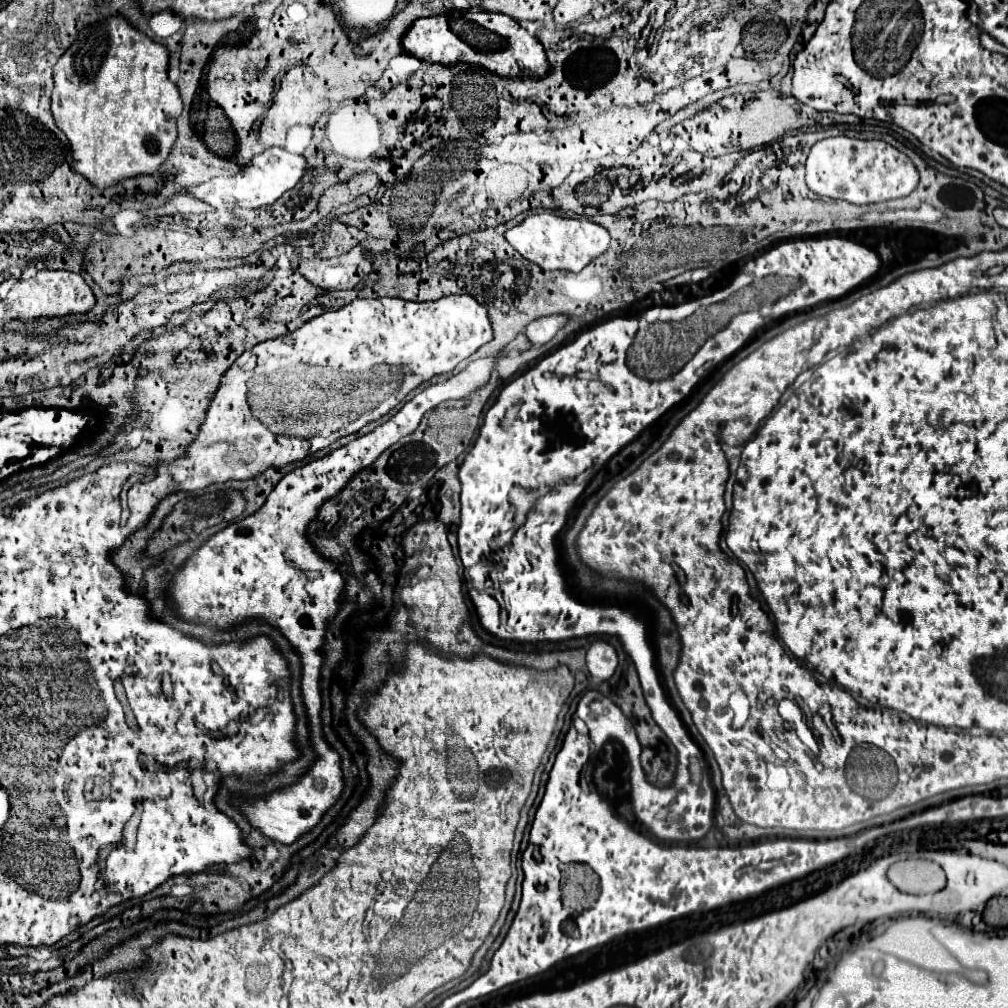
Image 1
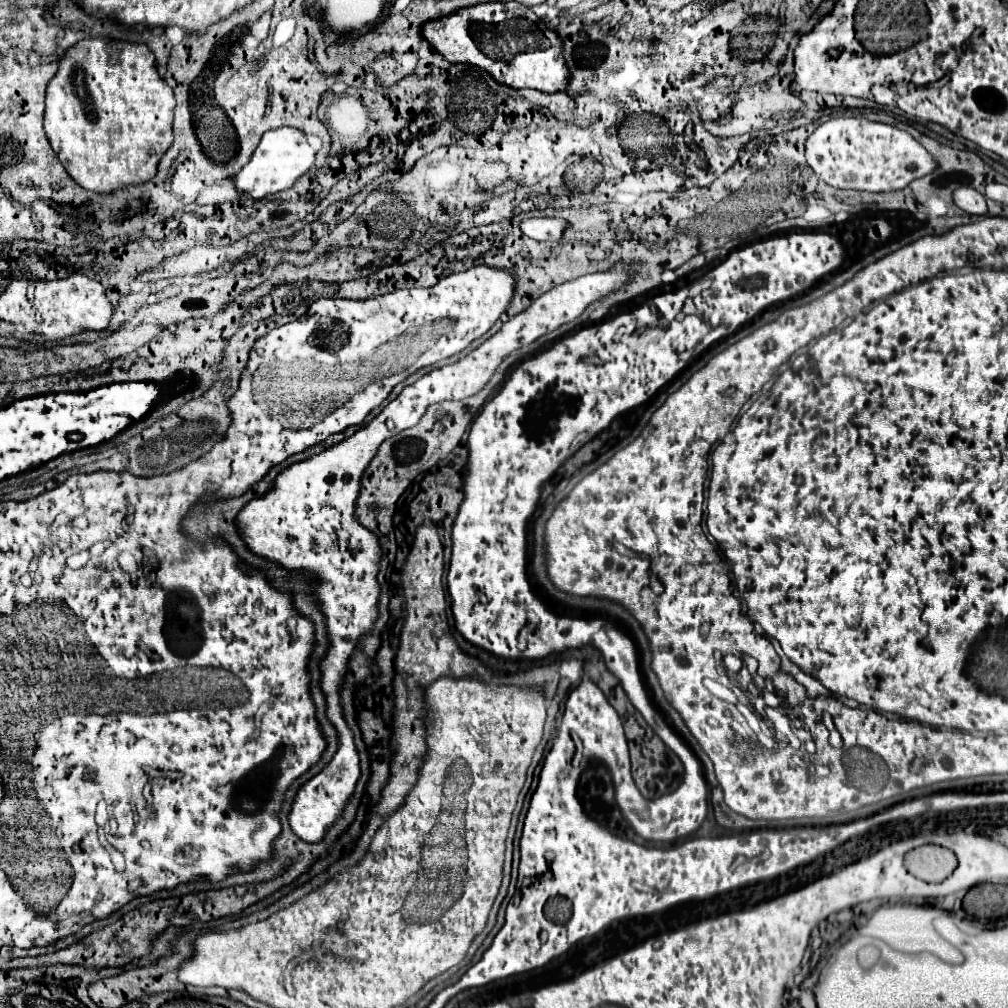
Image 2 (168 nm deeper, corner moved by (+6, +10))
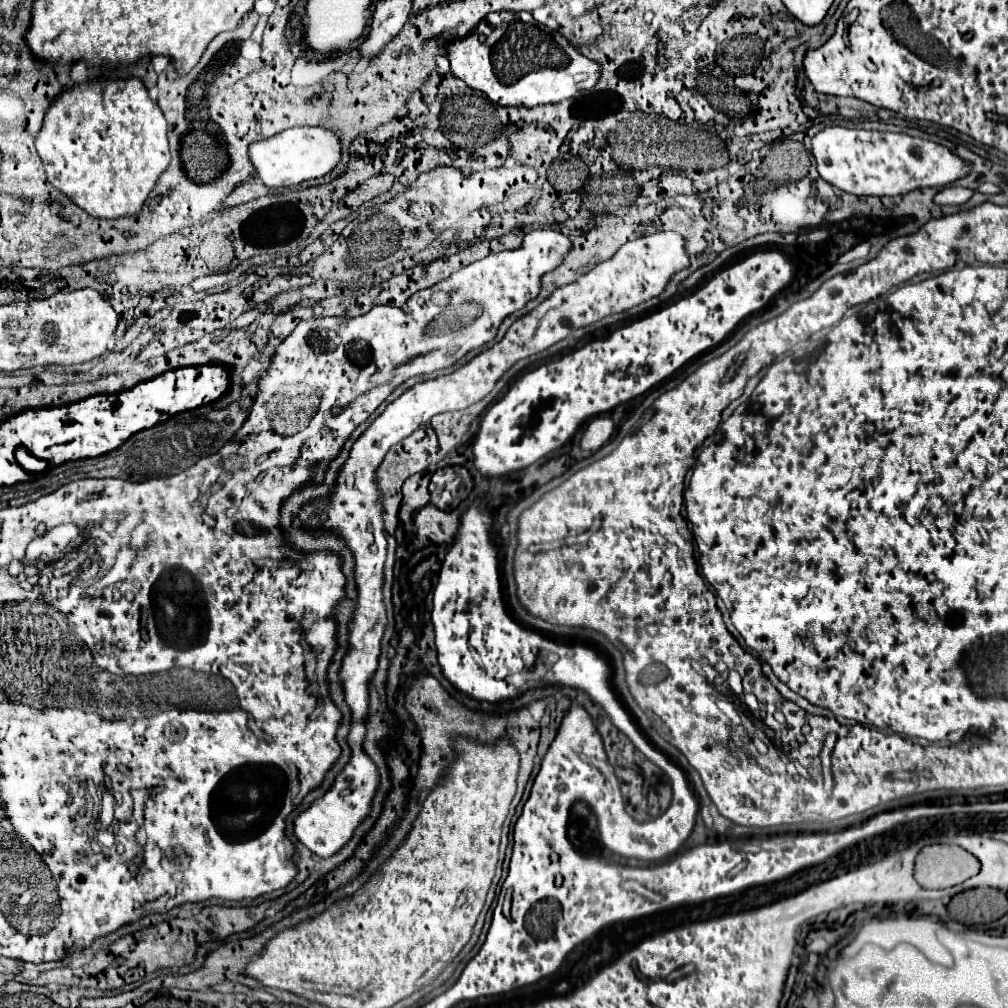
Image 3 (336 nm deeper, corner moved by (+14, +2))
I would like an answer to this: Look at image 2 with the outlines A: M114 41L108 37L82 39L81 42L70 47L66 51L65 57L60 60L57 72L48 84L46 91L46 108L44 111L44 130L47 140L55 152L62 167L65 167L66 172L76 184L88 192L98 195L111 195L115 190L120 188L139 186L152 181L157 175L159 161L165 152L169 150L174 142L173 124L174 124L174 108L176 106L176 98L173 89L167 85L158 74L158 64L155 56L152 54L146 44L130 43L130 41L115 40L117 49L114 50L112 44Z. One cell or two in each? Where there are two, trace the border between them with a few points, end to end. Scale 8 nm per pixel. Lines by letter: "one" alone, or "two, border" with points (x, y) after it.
A: one

